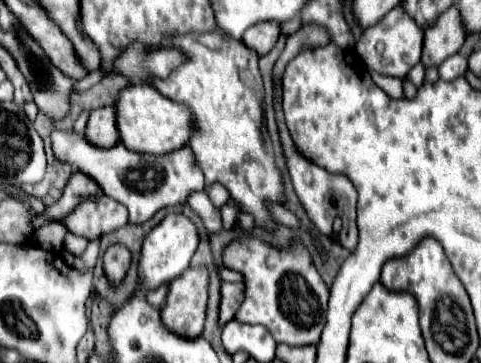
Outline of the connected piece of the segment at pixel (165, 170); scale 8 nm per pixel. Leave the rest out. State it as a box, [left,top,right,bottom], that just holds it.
[51,130,203,224]

